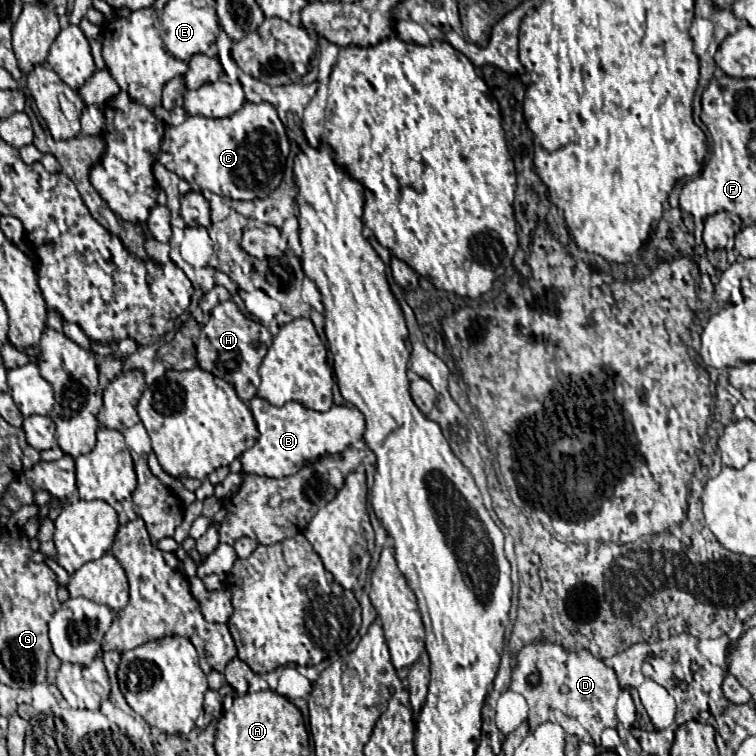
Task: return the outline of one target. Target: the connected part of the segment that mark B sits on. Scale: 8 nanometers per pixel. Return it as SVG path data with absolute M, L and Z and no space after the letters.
M254 397L248 405L254 413L260 437L258 443L254 443L254 447L244 451L240 457L244 473L276 479L288 477L298 473L308 461L326 453L340 453L364 435L364 415L356 407L332 405L330 411L320 413L300 405L298 401L288 401L282 407L274 407L260 397Z

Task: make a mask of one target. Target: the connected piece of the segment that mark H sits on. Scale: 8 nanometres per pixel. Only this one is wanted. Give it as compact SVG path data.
M226 301L226 303L220 303L212 311L210 321L204 325L202 333L204 333L204 337L200 337L200 341L196 345L200 367L210 371L212 375L222 377L224 381L232 383L238 397L244 403L248 403L256 395L258 385L260 385L258 367L260 367L268 347L272 345L273 336L270 331L262 323L248 319L234 301Z

